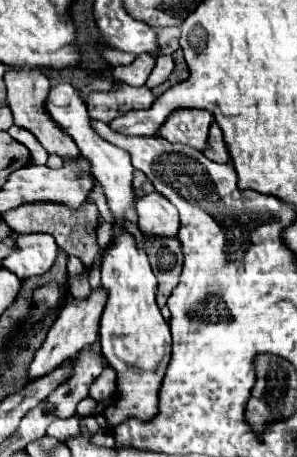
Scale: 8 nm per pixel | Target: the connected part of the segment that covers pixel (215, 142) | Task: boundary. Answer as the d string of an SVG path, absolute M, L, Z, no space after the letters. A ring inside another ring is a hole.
M213 121L211 123L211 131L209 131L209 143L207 147L203 149L203 155L213 159L215 163L229 163L231 157L229 157L229 151L225 147L225 141L223 141L223 133L221 133L221 127Z

